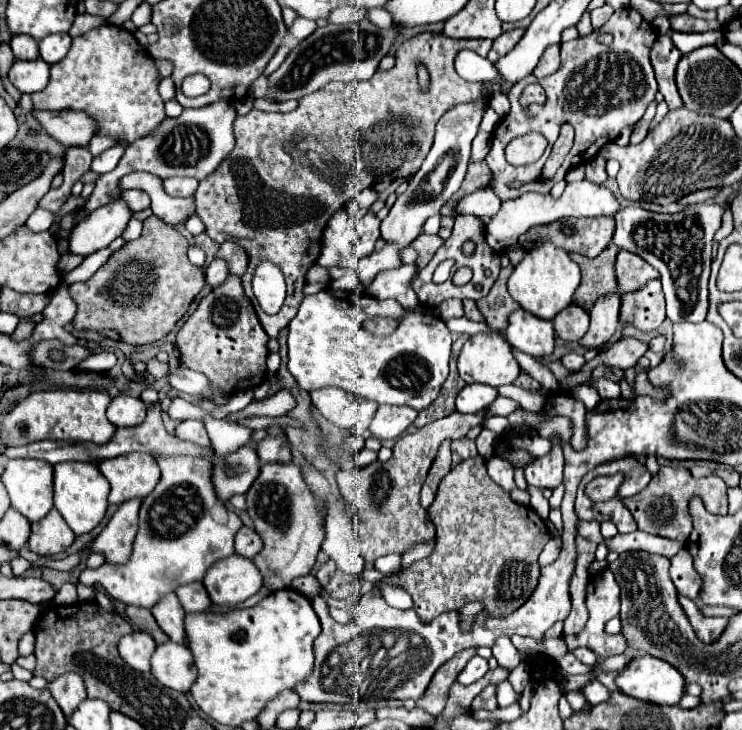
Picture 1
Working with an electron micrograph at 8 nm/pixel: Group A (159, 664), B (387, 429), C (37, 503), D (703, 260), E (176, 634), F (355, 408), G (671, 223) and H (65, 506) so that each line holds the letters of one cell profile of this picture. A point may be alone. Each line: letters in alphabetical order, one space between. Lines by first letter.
A
B
C
D G
E
F
H

